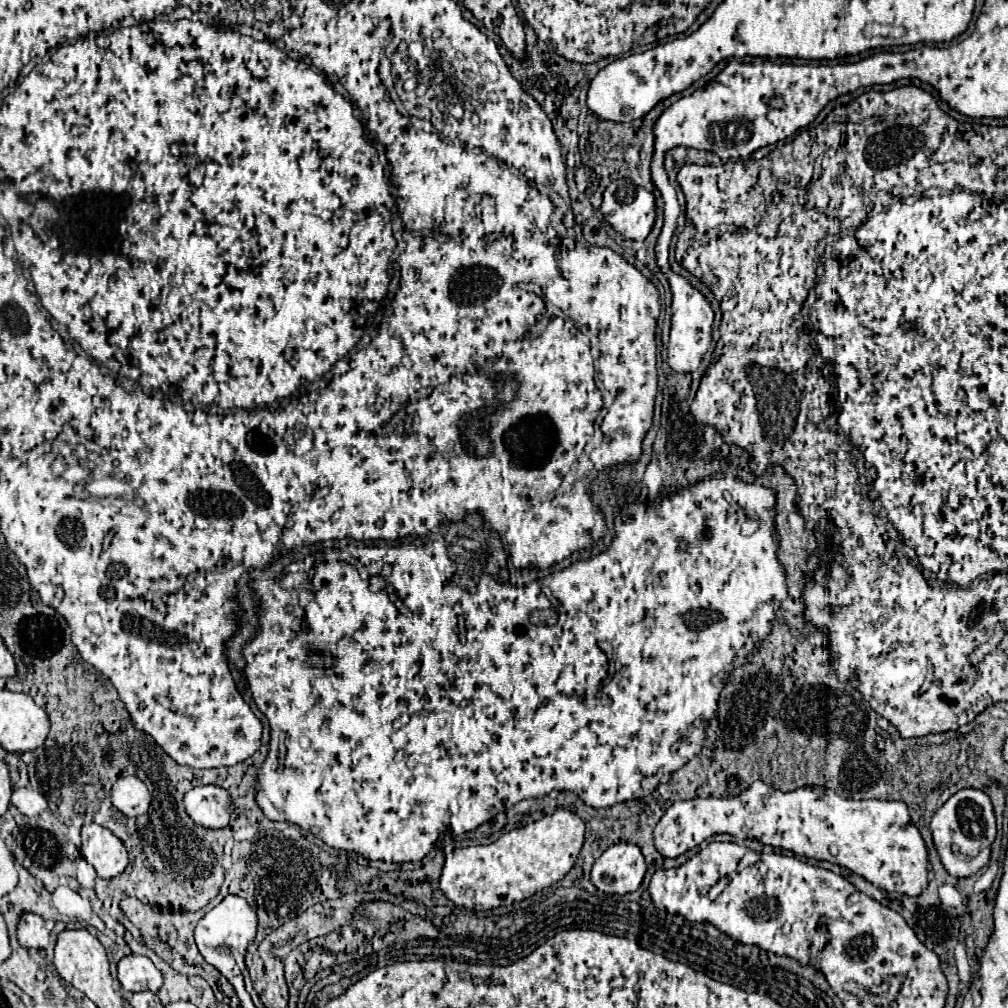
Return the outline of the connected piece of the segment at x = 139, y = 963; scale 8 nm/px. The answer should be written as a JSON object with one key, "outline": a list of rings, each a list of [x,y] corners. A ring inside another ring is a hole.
{"outline":[[[126,955],[118,961],[118,981],[126,991],[152,991],[162,987],[162,973],[144,955]]]}

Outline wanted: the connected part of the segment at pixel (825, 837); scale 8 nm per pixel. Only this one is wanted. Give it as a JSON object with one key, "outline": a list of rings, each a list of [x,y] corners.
{"outline":[[[754,781],[736,797],[674,801],[654,829],[654,845],[664,857],[678,857],[718,833],[756,839],[762,845],[782,847],[818,861],[838,861],[876,887],[910,897],[920,895],[928,885],[928,849],[918,827],[910,821],[908,807],[900,801],[854,801],[826,787],[800,787],[782,793]]]}

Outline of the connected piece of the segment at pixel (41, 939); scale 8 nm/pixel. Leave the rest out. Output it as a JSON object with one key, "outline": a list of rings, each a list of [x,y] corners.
{"outline":[[[22,913],[16,929],[18,943],[26,949],[46,949],[48,947],[48,927],[46,921],[36,913]]]}

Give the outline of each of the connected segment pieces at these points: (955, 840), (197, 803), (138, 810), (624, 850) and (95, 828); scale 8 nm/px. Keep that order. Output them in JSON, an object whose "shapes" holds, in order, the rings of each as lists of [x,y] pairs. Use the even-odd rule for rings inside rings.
{"shapes":[[[[980,789],[956,791],[932,817],[930,831],[946,871],[954,877],[970,877],[988,865],[990,845],[996,837],[996,819],[990,797]]],[[[200,785],[184,795],[186,813],[202,827],[222,829],[232,815],[232,799],[228,791],[216,785]]],[[[130,775],[130,777],[120,777],[112,791],[110,791],[112,803],[116,809],[120,809],[126,817],[138,817],[144,815],[150,807],[150,791],[146,789],[146,785]]],[[[618,843],[608,847],[592,865],[592,885],[610,895],[632,893],[640,887],[646,873],[646,863],[640,847]]],[[[96,823],[82,827],[82,853],[102,879],[120,875],[128,865],[124,843],[110,829]]]]}

